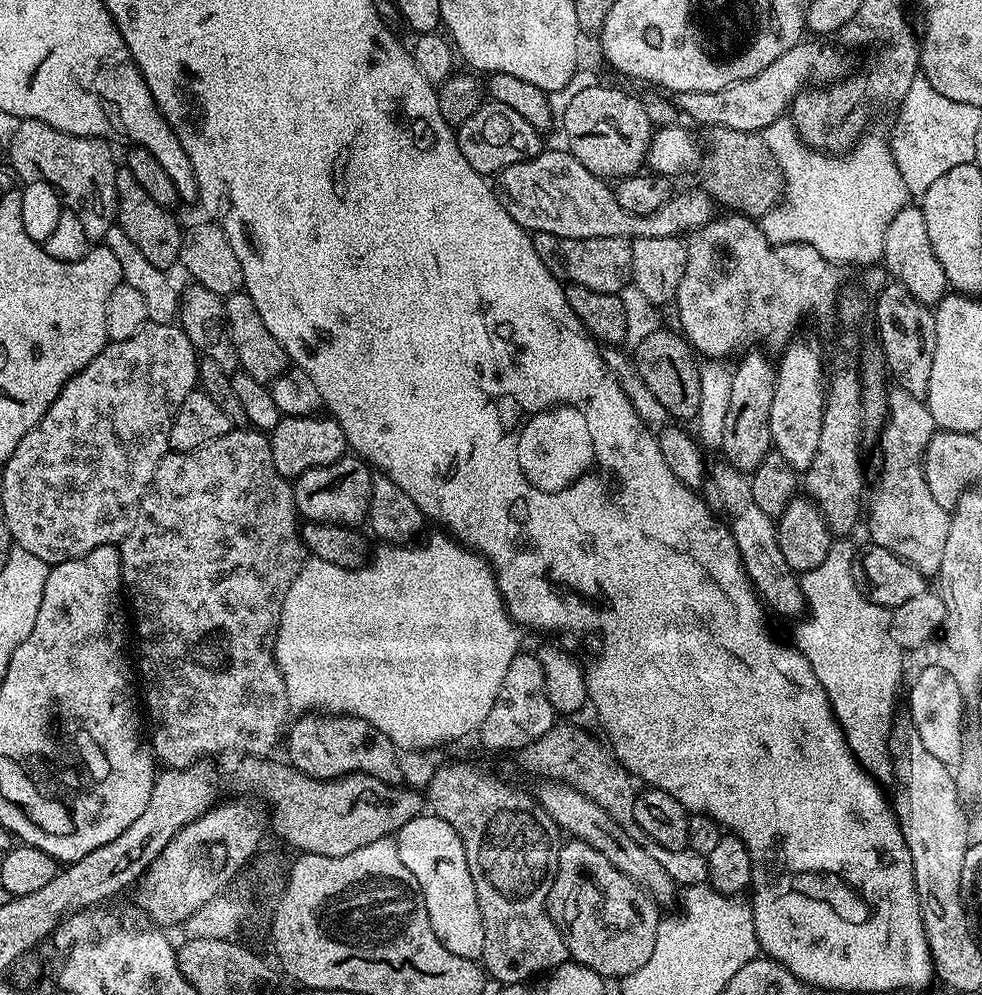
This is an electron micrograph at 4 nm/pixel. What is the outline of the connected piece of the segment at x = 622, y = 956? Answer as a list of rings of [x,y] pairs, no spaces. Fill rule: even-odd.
[[[572,840],[559,849],[552,890],[554,921],[563,929],[568,955],[575,963],[605,978],[623,978],[634,974],[634,970],[648,961],[654,951],[661,909],[637,884],[630,882],[622,870],[614,870],[589,844]]]

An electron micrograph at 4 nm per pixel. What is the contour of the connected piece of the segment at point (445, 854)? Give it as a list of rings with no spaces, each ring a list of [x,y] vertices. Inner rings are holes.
[[[421,814],[406,822],[406,826],[395,833],[394,839],[398,846],[398,858],[402,858],[406,870],[410,870],[418,882],[426,902],[430,926],[438,942],[442,942],[450,954],[458,954],[458,958],[479,961],[484,955],[480,903],[474,890],[474,878],[470,878],[470,866],[466,862],[462,838],[458,838],[454,826],[435,814]]]

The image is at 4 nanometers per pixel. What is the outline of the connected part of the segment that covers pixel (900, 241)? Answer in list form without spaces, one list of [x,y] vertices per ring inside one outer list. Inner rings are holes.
[[[909,206],[898,210],[894,222],[886,226],[884,239],[883,267],[888,267],[888,272],[895,283],[906,286],[918,302],[935,306],[949,291],[948,279],[942,270],[938,258],[934,258],[934,246],[930,246],[930,237],[926,234],[926,218],[918,206]]]

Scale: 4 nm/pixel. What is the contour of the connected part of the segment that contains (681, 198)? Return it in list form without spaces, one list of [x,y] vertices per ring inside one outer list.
[[[542,150],[534,158],[506,166],[495,177],[494,191],[506,206],[506,214],[529,233],[545,232],[575,240],[622,238],[631,242],[638,238],[683,237],[706,226],[718,212],[713,198],[703,188],[693,186],[689,192],[677,191],[651,214],[630,214],[630,210],[618,206],[613,185],[586,170],[567,150]]]

